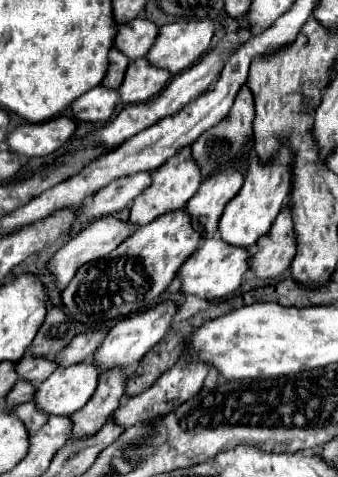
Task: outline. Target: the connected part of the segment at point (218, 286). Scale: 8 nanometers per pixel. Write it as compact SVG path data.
M203 238L199 248L185 260L181 270L177 270L177 278L181 280L181 292L185 296L191 294L209 302L229 296L233 290L239 288L243 274L249 270L247 258L247 250L227 246L225 242L221 242L221 238Z

